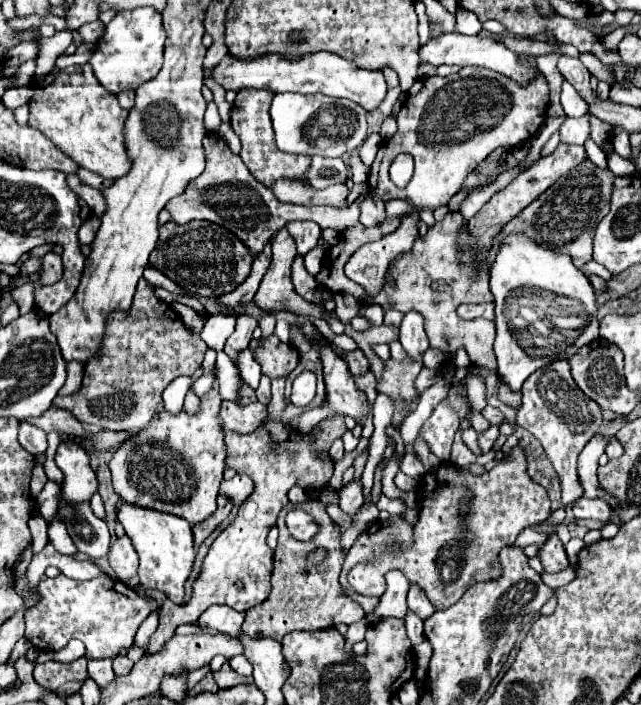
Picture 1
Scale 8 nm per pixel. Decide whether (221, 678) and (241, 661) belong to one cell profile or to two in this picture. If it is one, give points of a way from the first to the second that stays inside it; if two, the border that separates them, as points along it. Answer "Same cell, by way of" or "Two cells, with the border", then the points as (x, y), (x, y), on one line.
Two cells, with the border (228, 662), (232, 666), (232, 669), (236, 671), (237, 674), (243, 675), (243, 677), (252, 677)

